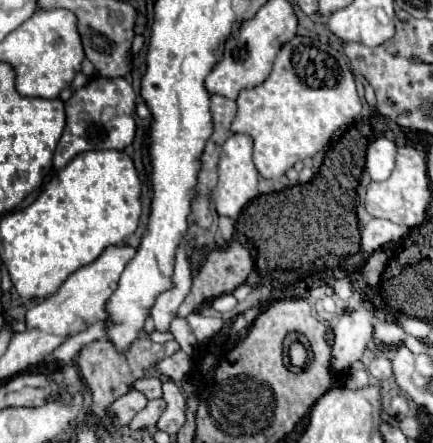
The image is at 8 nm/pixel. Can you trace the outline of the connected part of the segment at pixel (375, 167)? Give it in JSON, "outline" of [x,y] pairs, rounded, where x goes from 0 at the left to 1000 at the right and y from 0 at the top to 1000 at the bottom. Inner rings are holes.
{"outline":[[[871,312],[848,334],[848,388],[857,406],[894,406],[903,397],[903,384],[912,379],[912,321],[894,312]]]}

